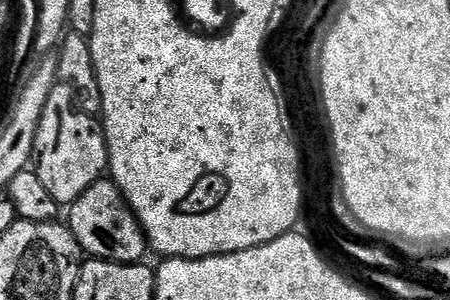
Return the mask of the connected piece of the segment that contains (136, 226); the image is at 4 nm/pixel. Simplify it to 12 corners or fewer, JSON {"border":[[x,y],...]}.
{"border":[[99,178],[68,207],[90,258],[141,263],[148,243],[118,185]]}

